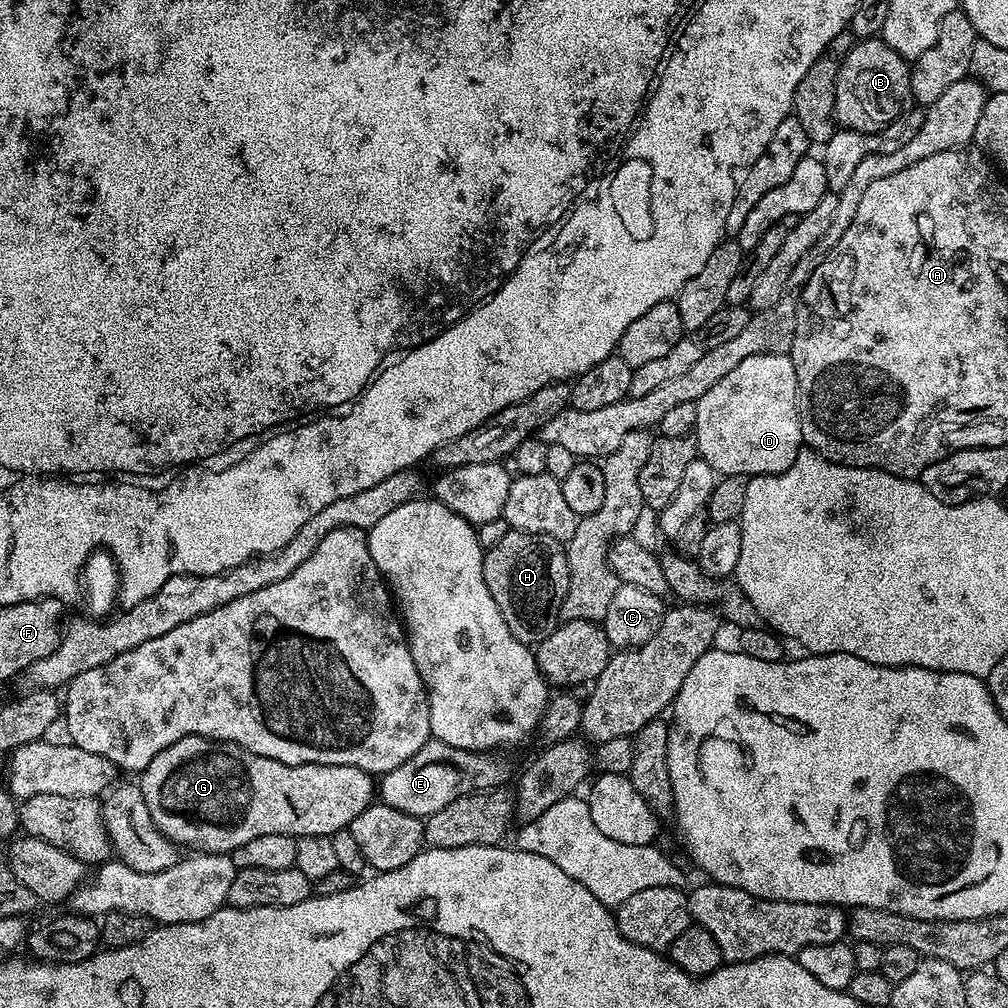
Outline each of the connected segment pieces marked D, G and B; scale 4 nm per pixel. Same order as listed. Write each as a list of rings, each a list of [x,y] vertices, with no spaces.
[[[754,354],[754,358],[745,358],[735,370],[730,370],[730,374],[726,374],[726,378],[720,379],[711,390],[706,390],[706,394],[702,394],[702,398],[696,401],[696,409],[698,410],[698,422],[694,433],[696,451],[699,459],[710,462],[710,466],[720,476],[747,476],[749,478],[753,476],[776,476],[782,470],[794,466],[798,454],[802,451],[804,439],[800,429],[800,406],[796,394],[796,371],[794,370],[791,355]]]
[[[187,736],[162,750],[146,766],[143,772],[139,773],[138,783],[142,794],[146,798],[146,806],[150,808],[150,818],[154,818],[154,826],[162,830],[167,840],[171,840],[177,846],[183,846],[188,850],[199,850],[205,852],[222,852],[230,854],[238,846],[250,842],[250,838],[262,838],[262,834],[286,834],[287,836],[333,836],[338,830],[348,827],[366,810],[374,800],[374,776],[371,772],[358,770],[358,766],[342,766],[341,764],[287,764],[278,762],[274,758],[262,758],[262,754],[254,754],[250,750],[240,748],[237,744],[226,744],[218,740],[208,740],[204,736]]]
[[[882,38],[861,40],[853,43],[850,54],[838,70],[834,114],[840,128],[859,132],[877,132],[888,128],[913,103],[910,78],[912,70],[909,61],[903,60],[898,53]]]

